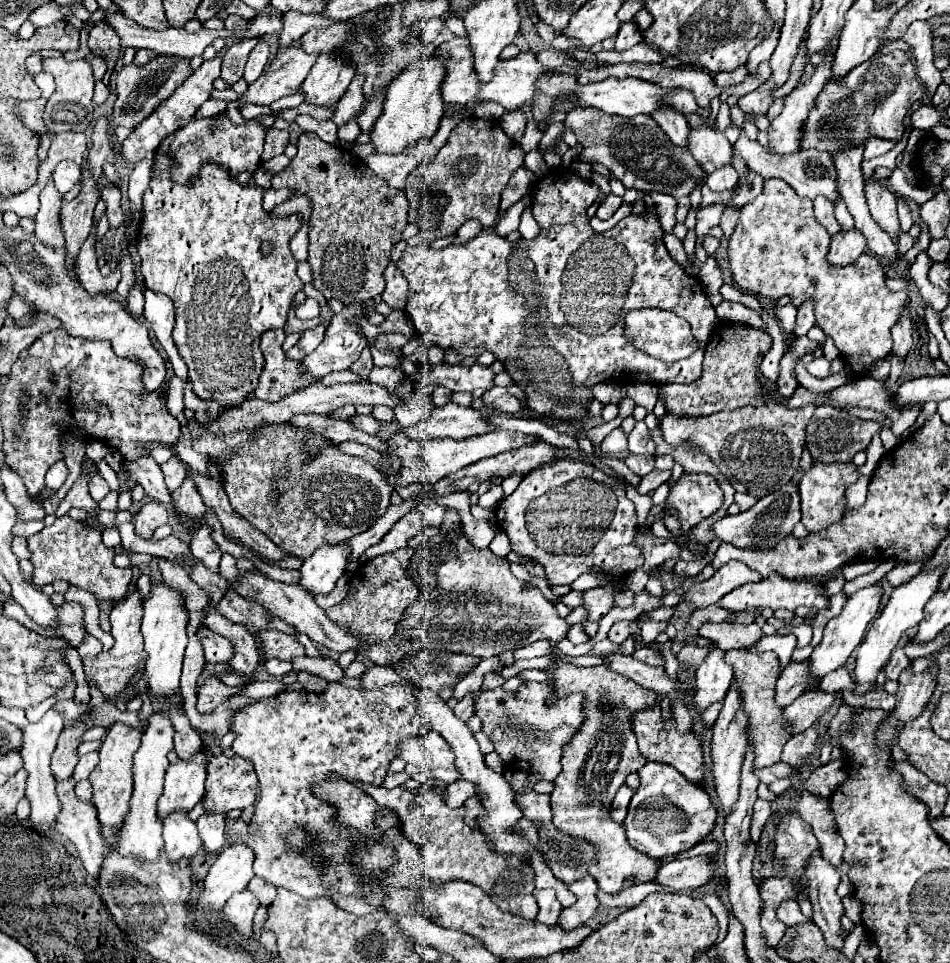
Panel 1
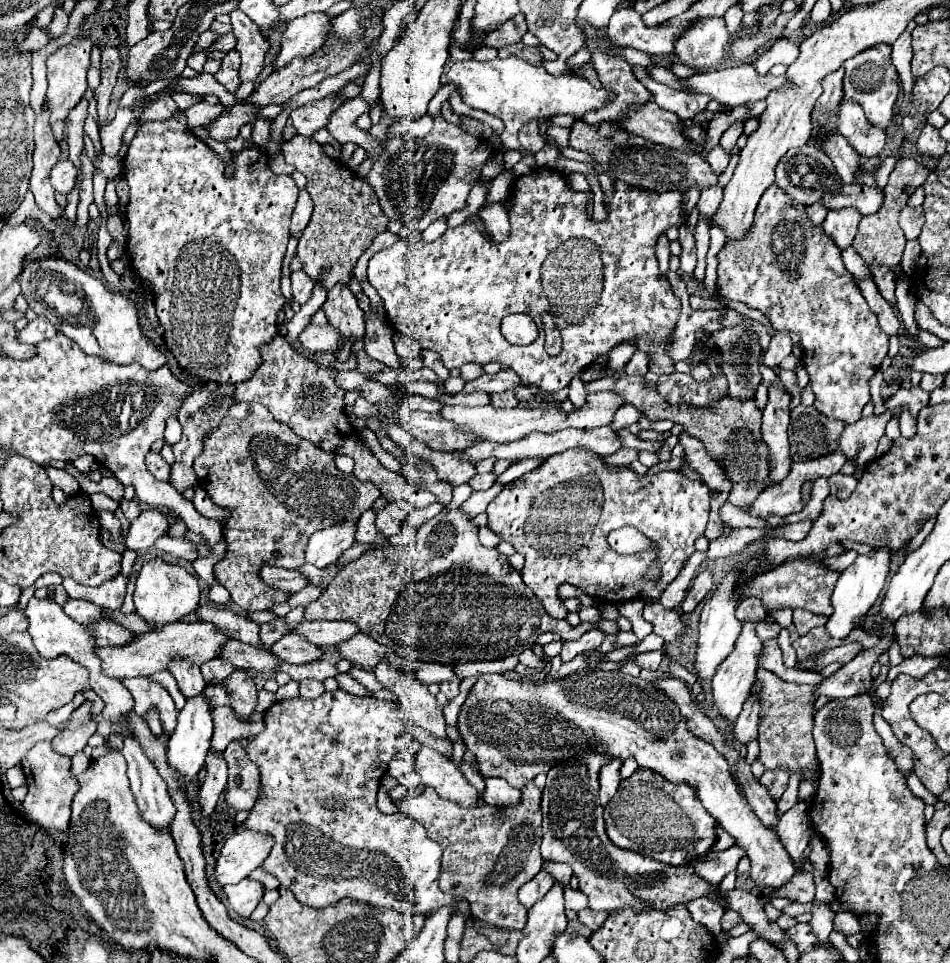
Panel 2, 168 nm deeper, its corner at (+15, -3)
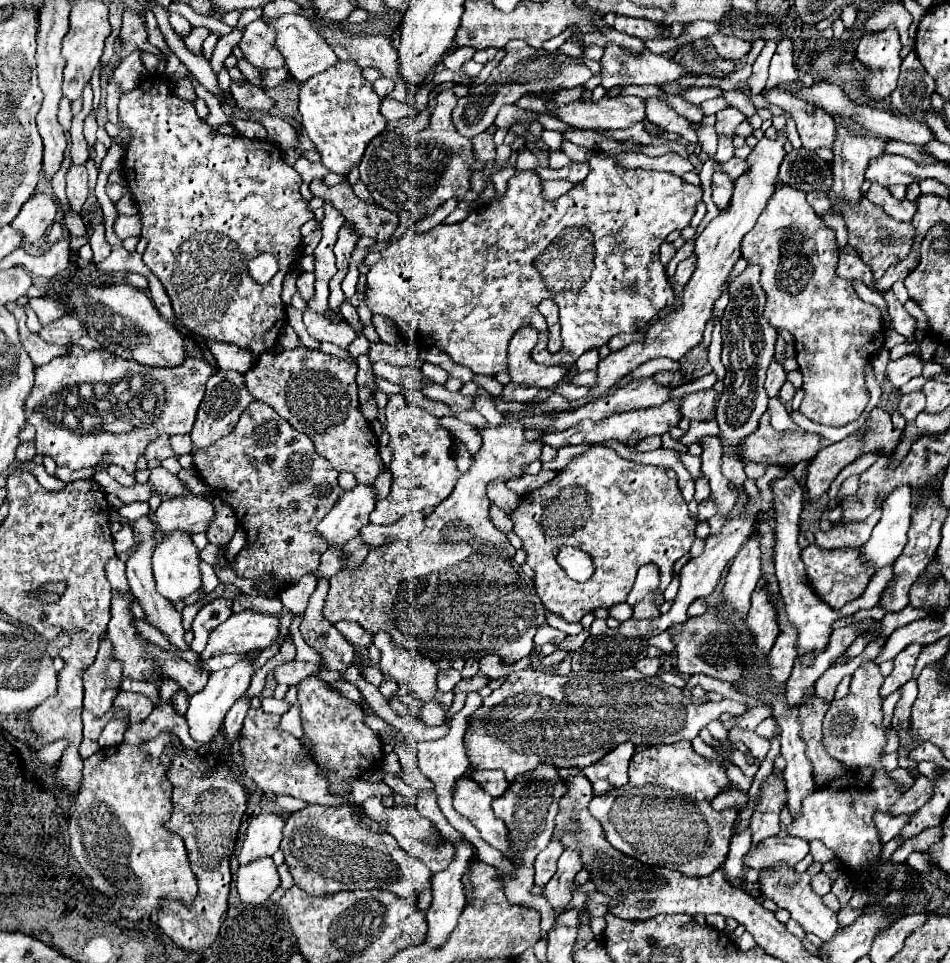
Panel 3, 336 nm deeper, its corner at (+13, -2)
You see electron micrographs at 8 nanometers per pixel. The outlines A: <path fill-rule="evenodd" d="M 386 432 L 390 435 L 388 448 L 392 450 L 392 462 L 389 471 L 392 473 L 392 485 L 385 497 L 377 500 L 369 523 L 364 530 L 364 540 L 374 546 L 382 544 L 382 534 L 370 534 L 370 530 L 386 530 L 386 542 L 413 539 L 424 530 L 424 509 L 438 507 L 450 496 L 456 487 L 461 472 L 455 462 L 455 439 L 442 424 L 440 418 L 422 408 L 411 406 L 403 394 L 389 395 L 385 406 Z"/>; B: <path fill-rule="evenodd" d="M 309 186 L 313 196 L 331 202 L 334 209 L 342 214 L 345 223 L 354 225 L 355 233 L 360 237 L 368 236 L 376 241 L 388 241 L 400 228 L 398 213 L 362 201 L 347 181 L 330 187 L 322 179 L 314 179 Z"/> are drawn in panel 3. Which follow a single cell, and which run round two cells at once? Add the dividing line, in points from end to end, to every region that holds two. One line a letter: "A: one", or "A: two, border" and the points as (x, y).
A: two, border (423, 512), (410, 511), (390, 524), (369, 523)
B: one

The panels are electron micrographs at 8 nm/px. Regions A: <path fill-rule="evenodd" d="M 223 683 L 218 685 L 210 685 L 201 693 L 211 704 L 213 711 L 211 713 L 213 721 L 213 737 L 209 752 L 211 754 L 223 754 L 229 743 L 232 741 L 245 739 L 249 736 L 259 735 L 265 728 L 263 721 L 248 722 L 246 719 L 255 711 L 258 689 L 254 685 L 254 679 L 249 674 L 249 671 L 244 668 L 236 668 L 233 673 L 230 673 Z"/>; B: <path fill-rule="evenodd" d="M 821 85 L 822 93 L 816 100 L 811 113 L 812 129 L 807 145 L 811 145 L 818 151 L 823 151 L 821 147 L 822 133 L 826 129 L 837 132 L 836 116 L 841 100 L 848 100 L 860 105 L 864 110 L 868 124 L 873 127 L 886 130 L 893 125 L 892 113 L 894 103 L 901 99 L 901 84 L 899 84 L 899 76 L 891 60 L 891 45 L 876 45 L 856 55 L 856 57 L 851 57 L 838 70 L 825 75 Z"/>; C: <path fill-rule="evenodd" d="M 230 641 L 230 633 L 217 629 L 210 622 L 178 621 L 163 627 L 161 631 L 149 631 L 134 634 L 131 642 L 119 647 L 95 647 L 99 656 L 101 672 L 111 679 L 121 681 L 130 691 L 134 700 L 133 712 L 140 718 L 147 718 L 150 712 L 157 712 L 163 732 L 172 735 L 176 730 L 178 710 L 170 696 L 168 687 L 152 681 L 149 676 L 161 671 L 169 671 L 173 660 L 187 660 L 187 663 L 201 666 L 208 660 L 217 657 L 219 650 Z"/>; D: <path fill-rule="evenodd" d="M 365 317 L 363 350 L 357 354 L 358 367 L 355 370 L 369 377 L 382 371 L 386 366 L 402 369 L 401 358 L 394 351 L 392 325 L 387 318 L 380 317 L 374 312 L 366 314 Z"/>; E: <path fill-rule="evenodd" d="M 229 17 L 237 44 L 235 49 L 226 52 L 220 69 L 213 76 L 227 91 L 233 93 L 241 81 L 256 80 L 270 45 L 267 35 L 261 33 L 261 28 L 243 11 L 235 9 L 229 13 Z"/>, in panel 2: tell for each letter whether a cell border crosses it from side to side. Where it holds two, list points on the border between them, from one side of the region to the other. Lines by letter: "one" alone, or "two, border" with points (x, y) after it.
A: two, border (213, 708), (228, 705), (239, 719), (245, 720)
B: two, border (843, 65), (842, 82), (843, 99)
C: two, border (148, 676), (127, 677), (121, 682)
D: two, border (362, 350), (372, 358), (380, 360), (387, 365)
E: two, border (235, 48), (240, 58), (238, 77), (241, 80)

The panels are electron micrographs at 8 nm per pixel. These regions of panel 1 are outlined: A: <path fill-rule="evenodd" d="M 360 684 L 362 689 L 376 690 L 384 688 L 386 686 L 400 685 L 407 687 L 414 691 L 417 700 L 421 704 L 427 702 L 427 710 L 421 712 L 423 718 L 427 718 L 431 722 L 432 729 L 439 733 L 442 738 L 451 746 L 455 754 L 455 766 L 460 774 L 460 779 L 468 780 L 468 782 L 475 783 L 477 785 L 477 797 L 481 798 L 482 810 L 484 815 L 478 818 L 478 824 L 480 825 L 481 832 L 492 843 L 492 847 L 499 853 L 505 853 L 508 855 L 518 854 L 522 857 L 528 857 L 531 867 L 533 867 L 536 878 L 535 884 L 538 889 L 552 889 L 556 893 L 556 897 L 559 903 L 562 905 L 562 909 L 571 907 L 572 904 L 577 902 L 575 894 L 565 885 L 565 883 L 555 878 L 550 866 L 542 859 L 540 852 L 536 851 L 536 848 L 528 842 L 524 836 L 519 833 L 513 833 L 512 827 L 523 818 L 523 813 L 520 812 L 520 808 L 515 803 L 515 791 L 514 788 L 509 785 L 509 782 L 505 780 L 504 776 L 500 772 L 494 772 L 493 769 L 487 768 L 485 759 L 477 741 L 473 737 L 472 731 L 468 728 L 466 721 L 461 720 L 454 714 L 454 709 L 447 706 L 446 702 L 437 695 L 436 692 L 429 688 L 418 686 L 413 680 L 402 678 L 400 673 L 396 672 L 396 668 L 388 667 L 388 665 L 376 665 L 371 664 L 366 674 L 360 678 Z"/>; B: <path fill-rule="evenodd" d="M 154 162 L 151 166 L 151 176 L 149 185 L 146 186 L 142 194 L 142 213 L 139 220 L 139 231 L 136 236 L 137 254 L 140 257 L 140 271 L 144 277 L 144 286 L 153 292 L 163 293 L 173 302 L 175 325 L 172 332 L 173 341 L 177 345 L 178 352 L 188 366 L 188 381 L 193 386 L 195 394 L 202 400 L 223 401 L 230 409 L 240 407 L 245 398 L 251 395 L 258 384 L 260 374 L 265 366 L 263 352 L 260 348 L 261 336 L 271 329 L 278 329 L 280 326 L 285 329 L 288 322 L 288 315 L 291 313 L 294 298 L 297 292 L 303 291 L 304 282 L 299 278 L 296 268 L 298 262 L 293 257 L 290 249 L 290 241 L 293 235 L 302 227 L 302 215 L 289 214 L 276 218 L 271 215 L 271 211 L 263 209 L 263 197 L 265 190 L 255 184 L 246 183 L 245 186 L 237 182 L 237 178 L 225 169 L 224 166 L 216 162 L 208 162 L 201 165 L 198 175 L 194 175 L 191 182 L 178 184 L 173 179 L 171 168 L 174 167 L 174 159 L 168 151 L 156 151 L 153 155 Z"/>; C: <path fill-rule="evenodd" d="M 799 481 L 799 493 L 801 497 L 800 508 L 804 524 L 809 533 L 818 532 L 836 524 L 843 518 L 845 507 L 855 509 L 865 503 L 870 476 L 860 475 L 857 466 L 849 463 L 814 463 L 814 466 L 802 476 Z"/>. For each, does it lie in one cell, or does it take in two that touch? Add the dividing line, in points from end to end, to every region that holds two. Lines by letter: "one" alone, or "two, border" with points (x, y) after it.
A: one
B: one
C: two, border (860, 475), (844, 491), (847, 506)

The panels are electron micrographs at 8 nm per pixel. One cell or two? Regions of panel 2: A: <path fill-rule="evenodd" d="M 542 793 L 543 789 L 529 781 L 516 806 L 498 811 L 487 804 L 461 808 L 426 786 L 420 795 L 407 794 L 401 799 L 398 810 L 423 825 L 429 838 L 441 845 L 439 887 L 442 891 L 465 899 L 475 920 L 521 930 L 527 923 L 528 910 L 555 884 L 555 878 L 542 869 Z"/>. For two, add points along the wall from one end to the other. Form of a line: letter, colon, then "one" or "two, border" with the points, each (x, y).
A: two, border (542, 870), (516, 891), (518, 901), (527, 910)

